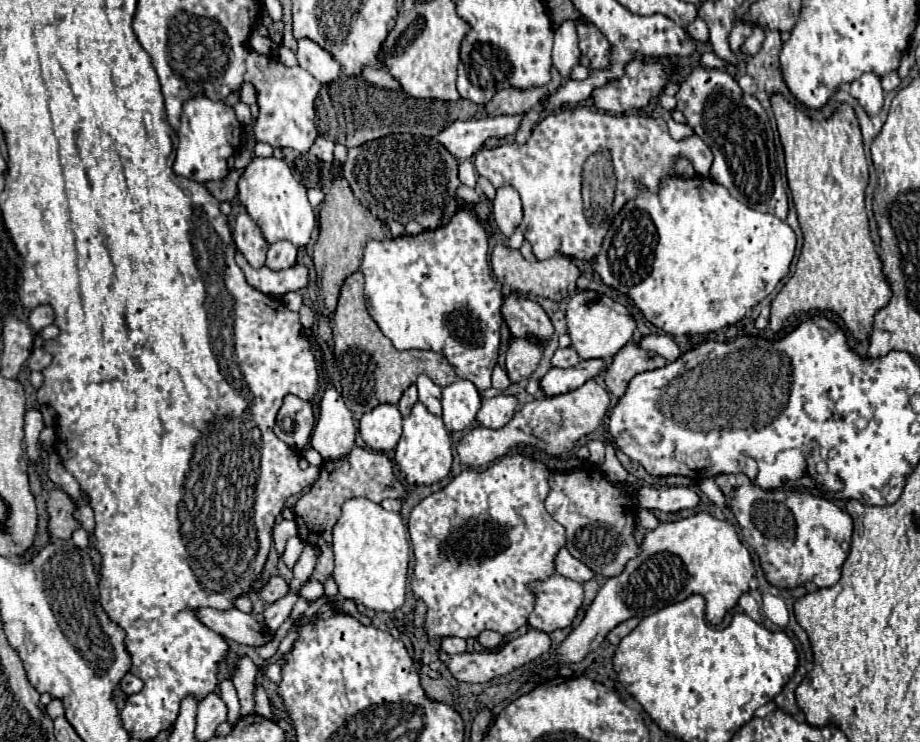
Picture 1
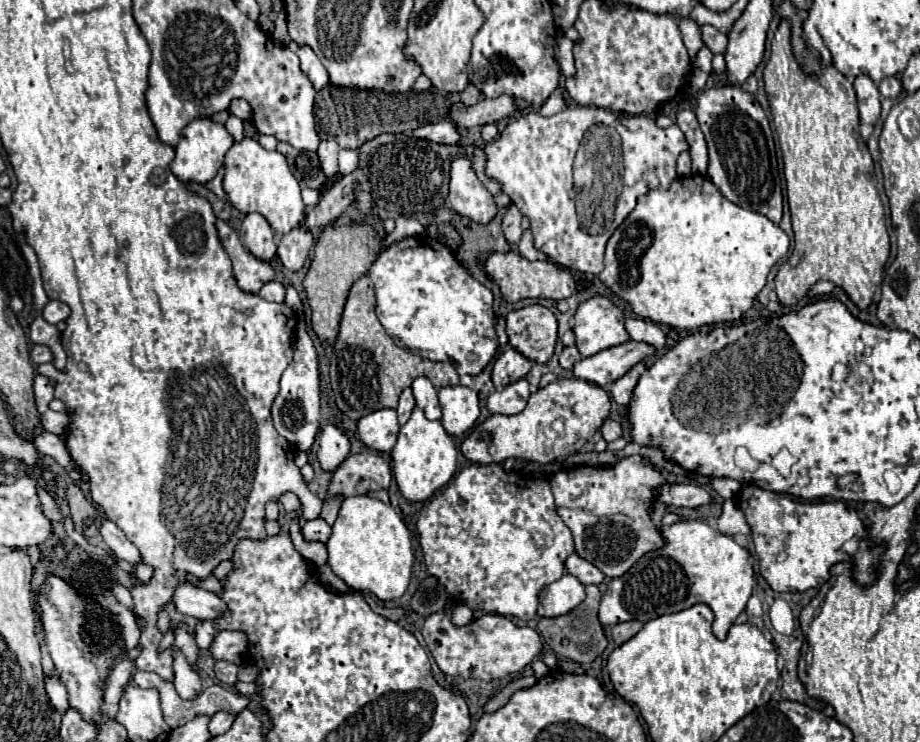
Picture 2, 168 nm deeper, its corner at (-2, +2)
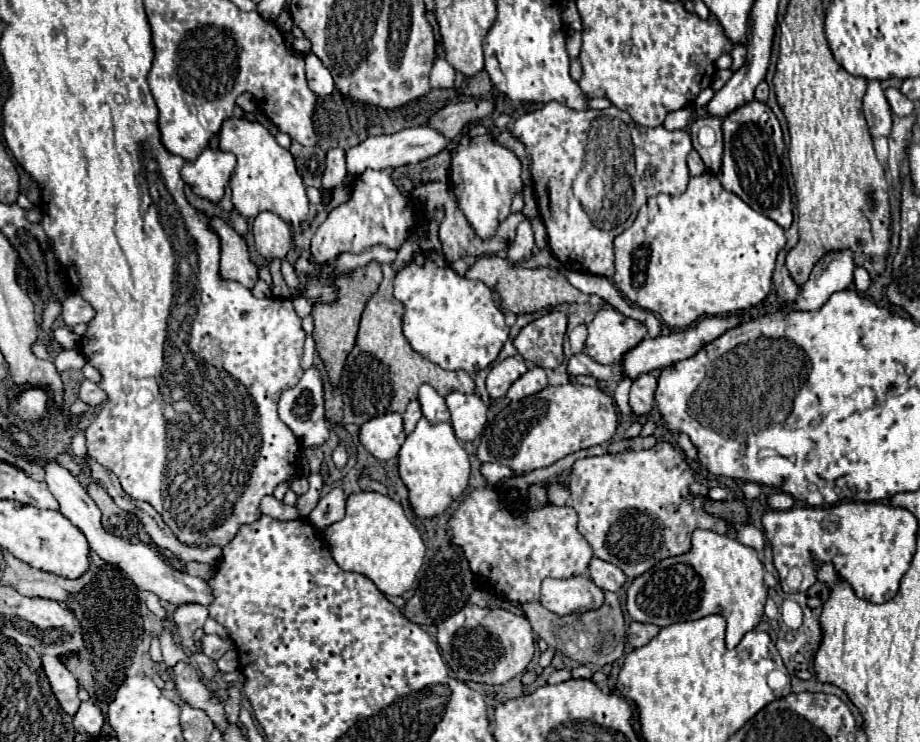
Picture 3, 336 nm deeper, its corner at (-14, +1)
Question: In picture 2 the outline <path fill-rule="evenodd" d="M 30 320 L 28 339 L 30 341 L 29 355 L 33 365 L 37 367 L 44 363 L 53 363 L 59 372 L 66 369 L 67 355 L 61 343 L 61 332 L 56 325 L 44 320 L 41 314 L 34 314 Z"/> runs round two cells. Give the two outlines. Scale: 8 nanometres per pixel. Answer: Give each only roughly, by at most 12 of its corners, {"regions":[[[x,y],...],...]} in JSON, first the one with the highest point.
{"regions":[[[41,314],[30,320],[30,344],[44,344],[54,355],[59,372],[66,369],[67,355],[56,325]],[[30,344],[35,367],[53,363],[52,351],[44,344]]]}

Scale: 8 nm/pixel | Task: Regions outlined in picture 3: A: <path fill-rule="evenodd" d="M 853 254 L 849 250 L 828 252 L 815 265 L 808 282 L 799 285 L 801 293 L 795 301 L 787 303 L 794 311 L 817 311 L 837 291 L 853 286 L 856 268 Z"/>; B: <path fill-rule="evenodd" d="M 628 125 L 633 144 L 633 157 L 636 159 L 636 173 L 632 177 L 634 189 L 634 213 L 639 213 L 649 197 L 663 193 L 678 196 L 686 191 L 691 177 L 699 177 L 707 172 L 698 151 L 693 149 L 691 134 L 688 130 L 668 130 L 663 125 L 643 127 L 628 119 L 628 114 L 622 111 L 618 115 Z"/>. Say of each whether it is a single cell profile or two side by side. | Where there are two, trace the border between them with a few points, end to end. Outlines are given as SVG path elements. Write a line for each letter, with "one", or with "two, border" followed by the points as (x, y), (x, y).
A: one
B: two, border (692, 148), (686, 158), (686, 166), (691, 176)

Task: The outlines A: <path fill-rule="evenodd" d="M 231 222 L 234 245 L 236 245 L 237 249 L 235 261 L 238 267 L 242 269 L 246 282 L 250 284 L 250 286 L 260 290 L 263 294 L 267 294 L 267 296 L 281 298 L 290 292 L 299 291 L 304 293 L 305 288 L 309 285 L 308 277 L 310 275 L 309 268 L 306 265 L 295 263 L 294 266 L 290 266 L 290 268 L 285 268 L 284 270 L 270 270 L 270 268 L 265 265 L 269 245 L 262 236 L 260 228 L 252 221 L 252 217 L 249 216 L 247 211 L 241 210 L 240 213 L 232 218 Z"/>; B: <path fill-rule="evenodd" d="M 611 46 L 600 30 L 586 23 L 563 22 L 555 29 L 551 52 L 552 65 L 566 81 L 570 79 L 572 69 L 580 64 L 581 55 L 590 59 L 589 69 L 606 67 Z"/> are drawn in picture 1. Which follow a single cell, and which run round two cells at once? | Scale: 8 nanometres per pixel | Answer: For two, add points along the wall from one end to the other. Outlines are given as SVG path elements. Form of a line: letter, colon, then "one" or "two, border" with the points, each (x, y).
A: two, border (237, 251), (254, 268), (265, 265)
B: two, border (577, 25), (576, 32), (581, 54)

